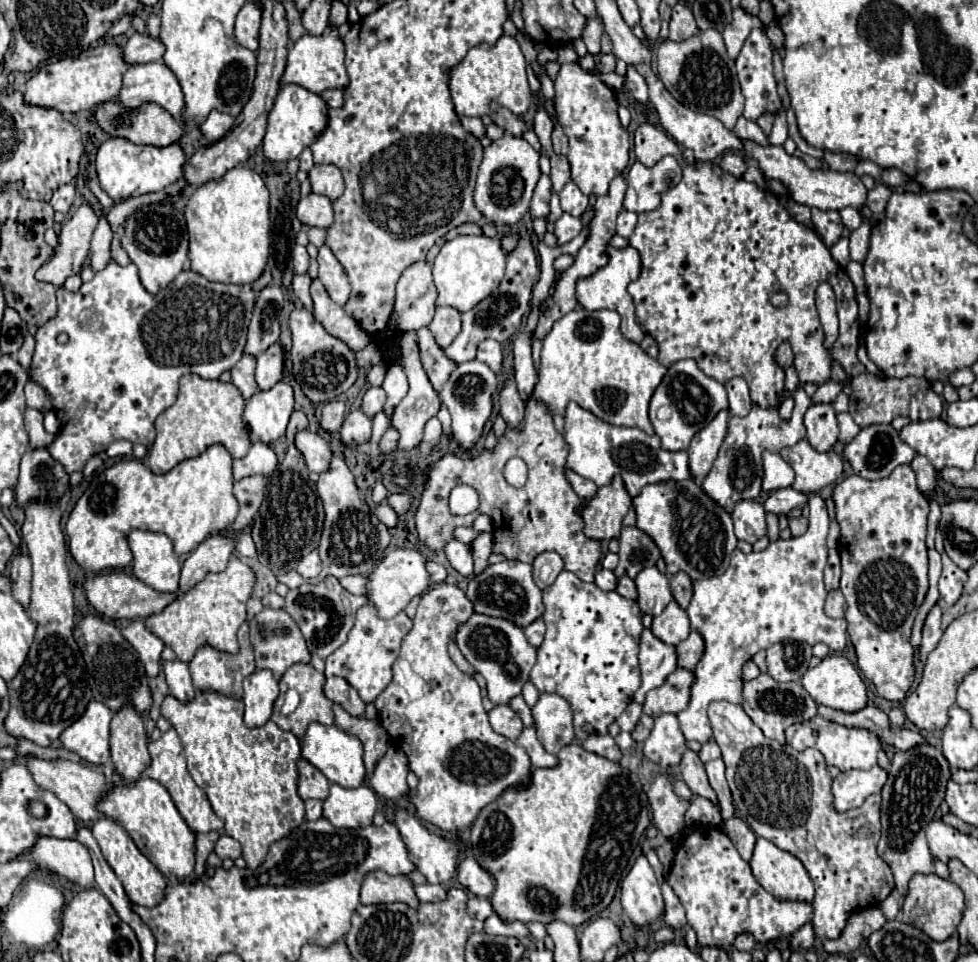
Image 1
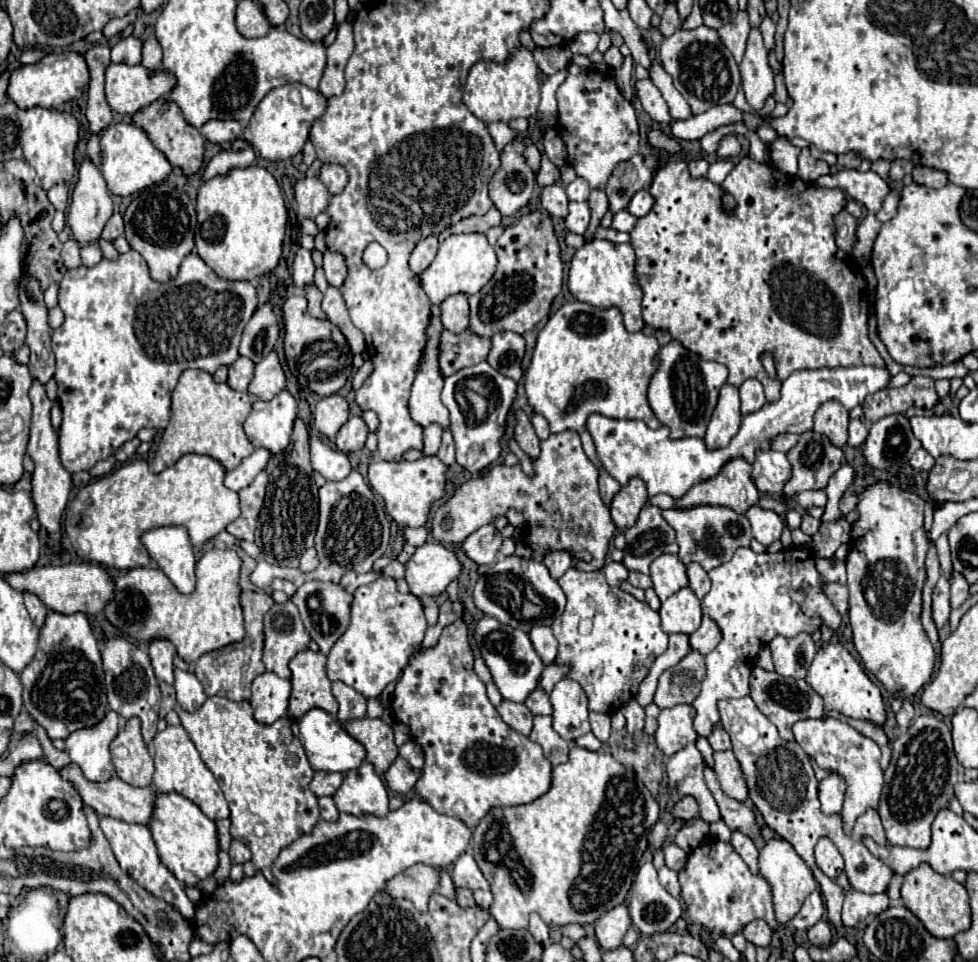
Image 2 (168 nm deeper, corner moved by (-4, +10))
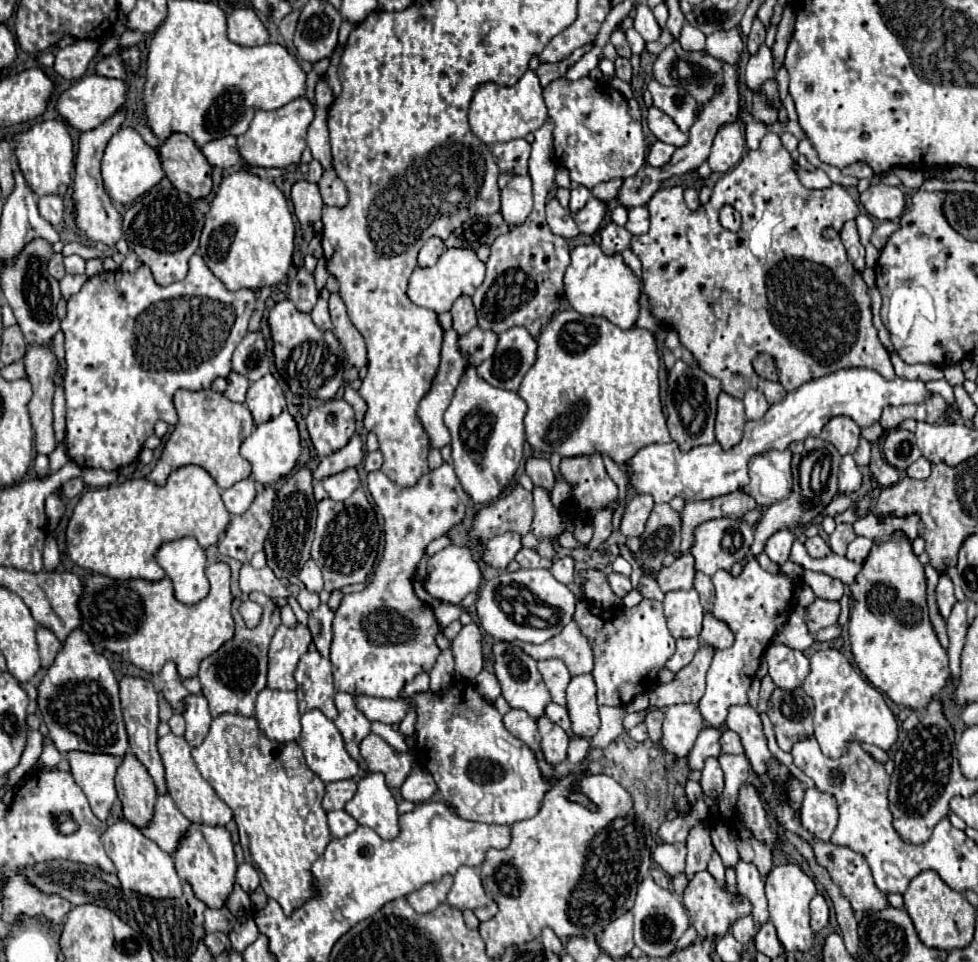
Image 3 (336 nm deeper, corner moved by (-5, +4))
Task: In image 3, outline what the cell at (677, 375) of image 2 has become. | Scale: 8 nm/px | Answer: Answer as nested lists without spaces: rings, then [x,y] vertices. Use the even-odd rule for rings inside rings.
[[[677,361],[671,369],[667,369],[667,427],[671,439],[679,445],[681,451],[689,451],[697,445],[709,445],[715,441],[713,425],[717,411],[717,395],[721,393],[721,381],[707,375],[703,369],[693,367],[685,361]]]

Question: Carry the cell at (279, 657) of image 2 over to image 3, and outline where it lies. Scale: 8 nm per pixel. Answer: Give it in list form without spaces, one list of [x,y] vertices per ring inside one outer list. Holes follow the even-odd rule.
[[[279,625],[269,647],[269,677],[267,687],[281,691],[295,691],[293,671],[299,657],[307,651],[311,643],[311,633],[305,625],[295,627]]]

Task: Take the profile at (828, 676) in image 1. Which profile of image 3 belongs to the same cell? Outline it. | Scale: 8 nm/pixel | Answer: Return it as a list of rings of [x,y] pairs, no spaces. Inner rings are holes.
[[[823,649],[811,657],[811,673],[803,689],[815,703],[815,739],[827,757],[841,757],[847,741],[865,741],[885,751],[897,741],[897,719],[883,695],[837,649]]]

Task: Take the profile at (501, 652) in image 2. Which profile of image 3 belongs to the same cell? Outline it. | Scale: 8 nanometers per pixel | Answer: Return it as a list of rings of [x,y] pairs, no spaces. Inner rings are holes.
[[[497,641],[491,647],[491,657],[493,657],[493,667],[495,667],[495,675],[501,683],[501,695],[505,697],[505,701],[513,707],[513,709],[523,709],[527,711],[531,717],[541,717],[545,705],[551,701],[551,695],[537,671],[535,659],[531,655],[527,655],[521,647],[517,647],[515,643],[509,641]]]

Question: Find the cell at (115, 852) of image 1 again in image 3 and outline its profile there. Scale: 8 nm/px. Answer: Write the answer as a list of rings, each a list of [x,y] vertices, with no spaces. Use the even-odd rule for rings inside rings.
[[[123,821],[109,825],[101,833],[101,843],[105,845],[109,859],[115,863],[117,877],[123,887],[135,893],[153,897],[153,899],[173,899],[181,895],[181,883],[179,883],[179,877],[173,865],[173,857],[165,853],[163,849],[159,849],[157,843],[141,835],[139,829],[135,829],[133,825],[123,823]]]

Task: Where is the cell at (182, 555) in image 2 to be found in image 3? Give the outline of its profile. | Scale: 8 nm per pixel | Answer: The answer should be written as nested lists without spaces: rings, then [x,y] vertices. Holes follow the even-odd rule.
[[[193,537],[163,543],[155,553],[155,561],[173,581],[175,597],[181,603],[193,605],[207,595],[209,591],[209,581],[205,577],[207,557]]]

